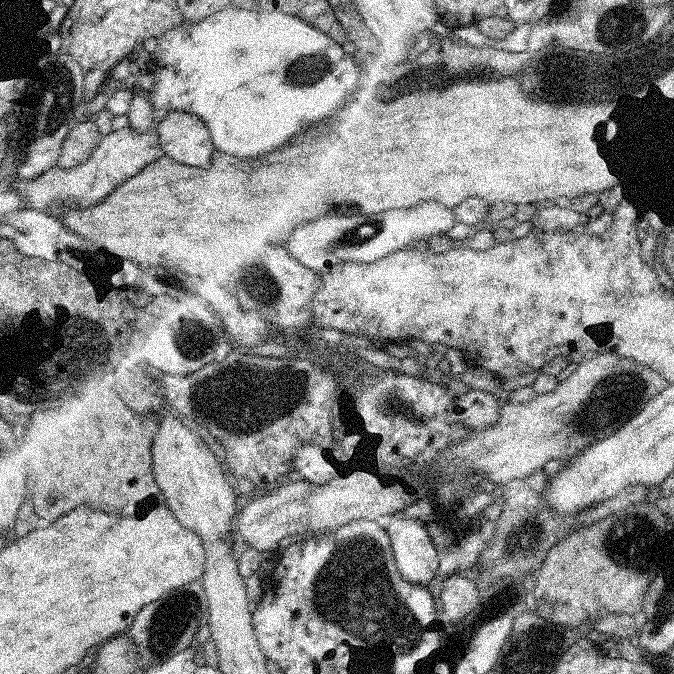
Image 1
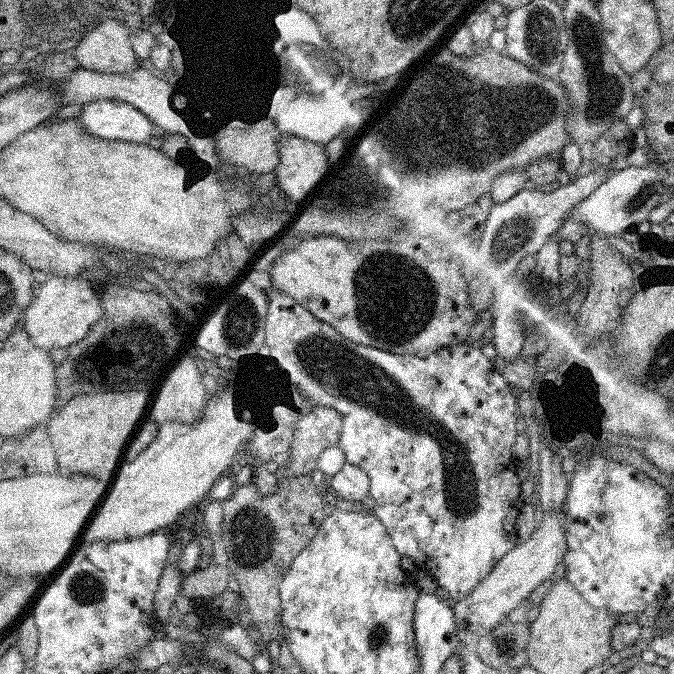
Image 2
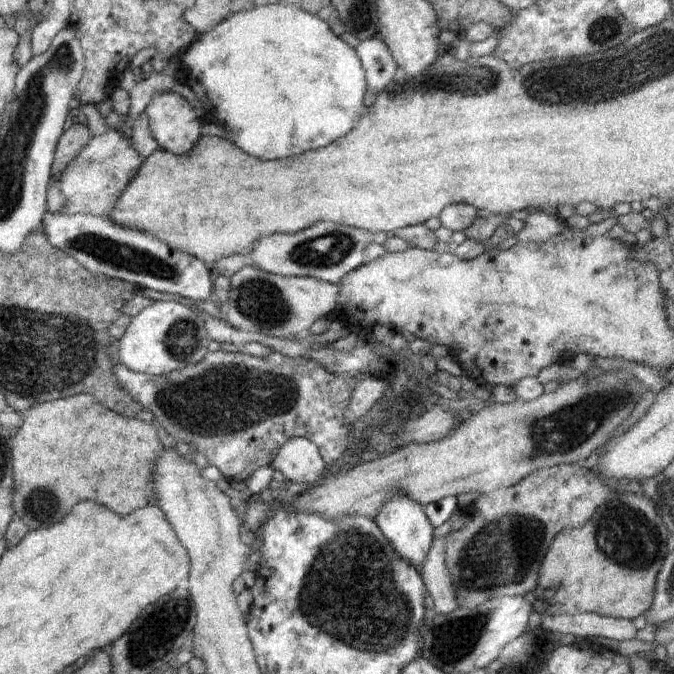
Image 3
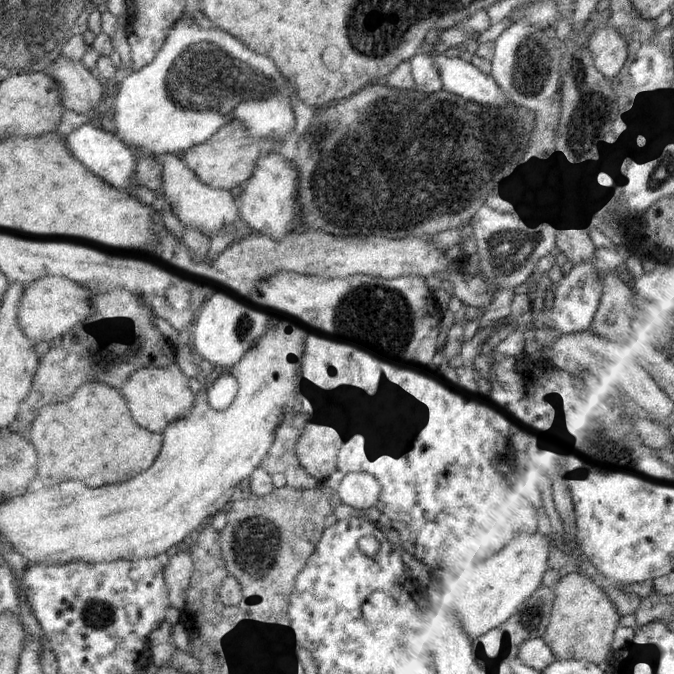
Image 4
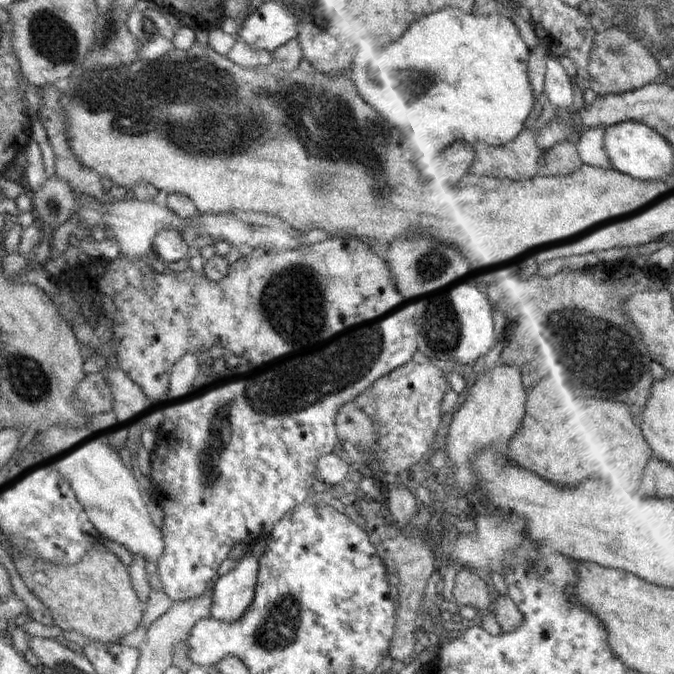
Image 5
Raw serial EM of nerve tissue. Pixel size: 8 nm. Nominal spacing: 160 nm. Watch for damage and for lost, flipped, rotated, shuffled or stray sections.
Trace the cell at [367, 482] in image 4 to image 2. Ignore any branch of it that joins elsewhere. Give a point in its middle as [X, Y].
[352, 483]

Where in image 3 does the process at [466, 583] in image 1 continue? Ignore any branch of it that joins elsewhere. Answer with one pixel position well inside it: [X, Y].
[440, 584]

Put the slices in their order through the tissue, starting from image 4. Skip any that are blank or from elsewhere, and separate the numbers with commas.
4, 2, 5, 1, 3

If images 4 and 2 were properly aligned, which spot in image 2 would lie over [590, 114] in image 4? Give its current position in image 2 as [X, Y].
[609, 100]

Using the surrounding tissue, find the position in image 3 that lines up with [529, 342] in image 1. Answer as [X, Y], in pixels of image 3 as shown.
[525, 347]

